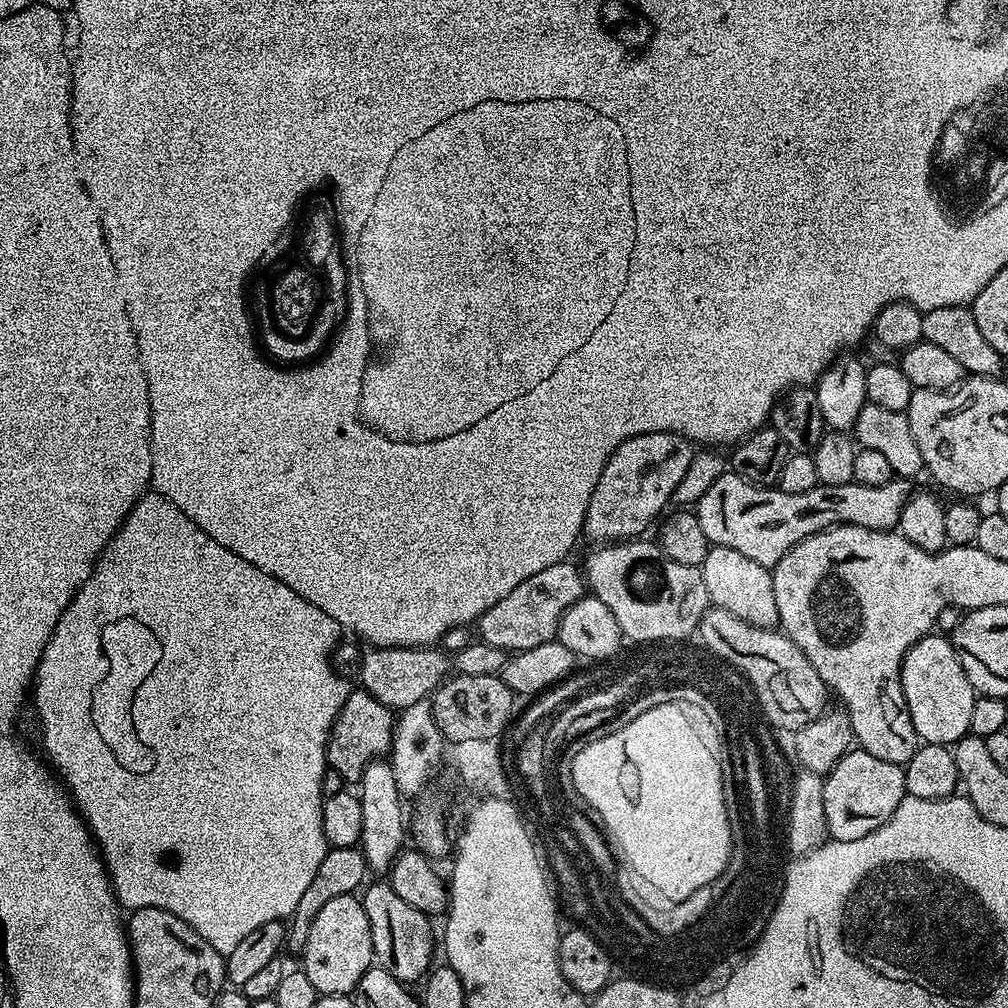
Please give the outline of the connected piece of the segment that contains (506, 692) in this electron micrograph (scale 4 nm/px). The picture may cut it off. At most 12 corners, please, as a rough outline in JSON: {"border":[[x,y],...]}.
{"border":[[496,674],[453,675],[430,698],[449,743],[501,737],[515,695]]}

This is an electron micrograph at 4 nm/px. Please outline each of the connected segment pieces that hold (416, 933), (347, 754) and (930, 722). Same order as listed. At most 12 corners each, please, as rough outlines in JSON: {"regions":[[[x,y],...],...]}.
{"regions":[[[382,880],[360,899],[375,963],[405,984],[433,963],[431,919]],[[365,690],[346,698],[328,736],[328,768],[365,779],[389,755],[393,709]],[[947,635],[914,642],[900,681],[923,743],[969,735],[978,693]]]}

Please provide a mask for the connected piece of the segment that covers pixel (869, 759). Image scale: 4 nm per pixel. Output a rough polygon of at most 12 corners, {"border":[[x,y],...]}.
{"border":[[849,750],[824,776],[831,839],[866,838],[906,795],[901,765]]}

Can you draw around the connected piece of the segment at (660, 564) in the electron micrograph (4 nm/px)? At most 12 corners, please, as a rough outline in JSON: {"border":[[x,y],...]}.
{"border":[[608,542],[583,578],[632,642],[683,641],[710,607],[699,567]]}

